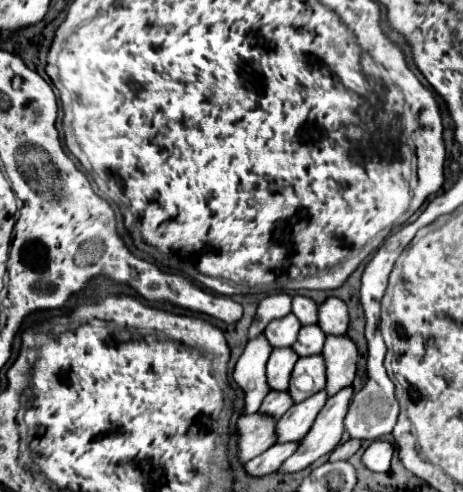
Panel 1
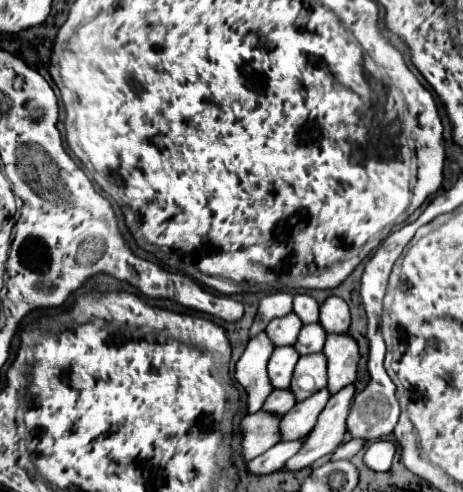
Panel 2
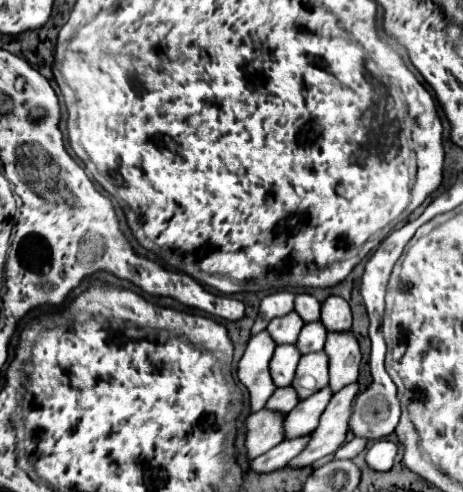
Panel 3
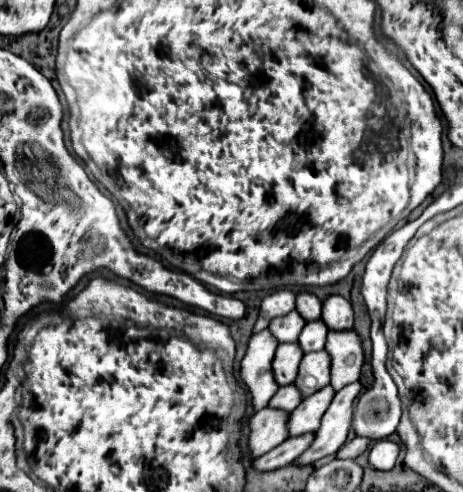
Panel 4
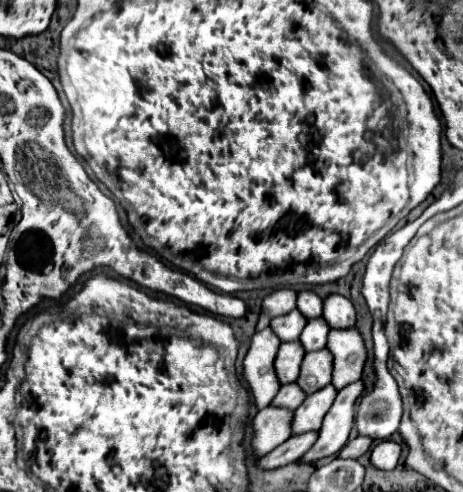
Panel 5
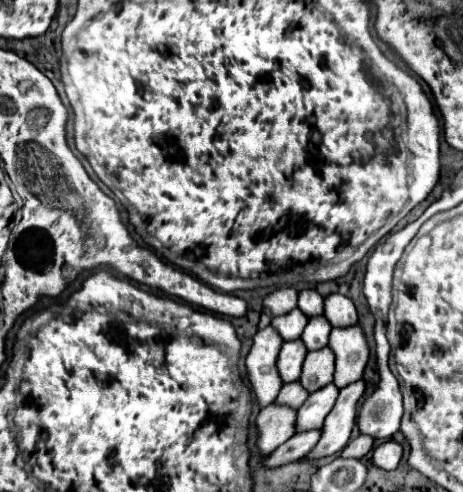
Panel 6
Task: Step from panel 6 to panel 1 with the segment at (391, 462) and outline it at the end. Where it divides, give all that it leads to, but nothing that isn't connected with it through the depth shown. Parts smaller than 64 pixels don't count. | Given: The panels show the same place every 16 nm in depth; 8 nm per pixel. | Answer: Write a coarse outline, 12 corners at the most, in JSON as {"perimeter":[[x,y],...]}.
{"perimeter":[[386,440],[372,442],[362,462],[368,470],[388,472],[396,448]]}

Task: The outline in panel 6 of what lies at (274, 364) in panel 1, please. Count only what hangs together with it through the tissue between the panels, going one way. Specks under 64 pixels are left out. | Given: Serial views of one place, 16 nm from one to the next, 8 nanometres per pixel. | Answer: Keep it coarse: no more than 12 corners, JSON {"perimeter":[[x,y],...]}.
{"perimeter":[[302,338],[284,342],[280,376],[292,382],[302,376],[308,348]]}

